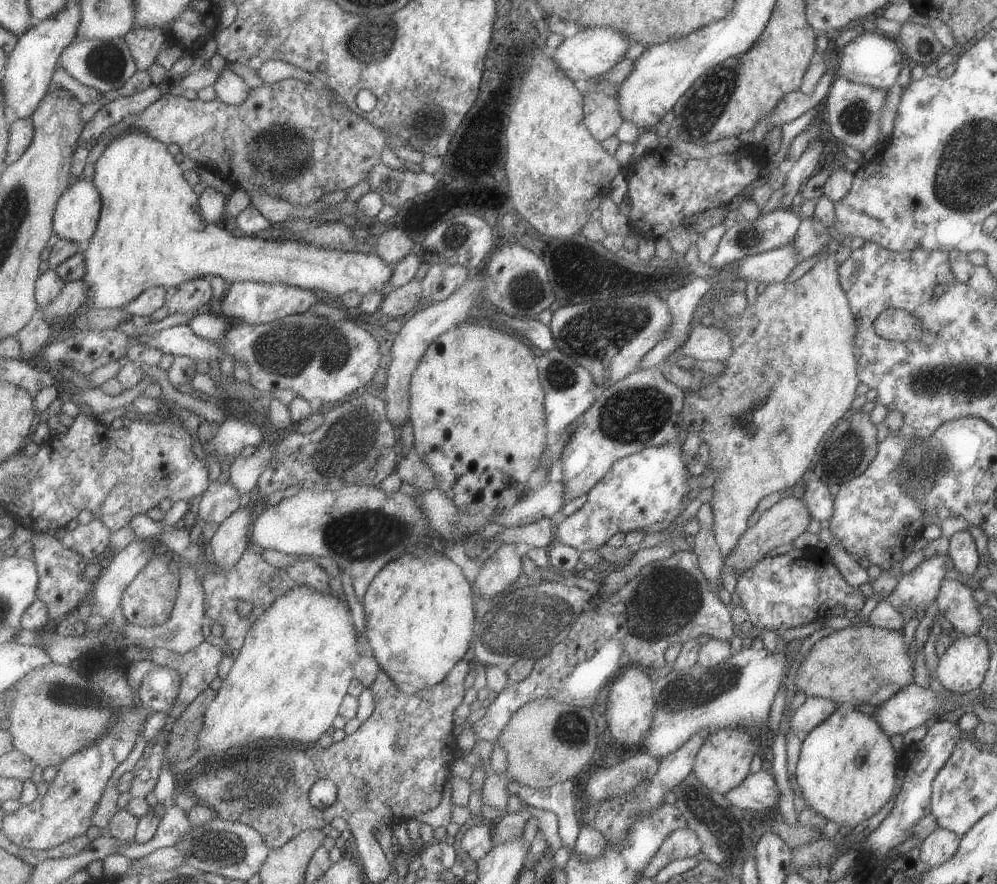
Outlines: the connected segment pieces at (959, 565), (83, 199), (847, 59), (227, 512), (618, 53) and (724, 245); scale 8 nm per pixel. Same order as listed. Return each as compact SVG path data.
M969 531L954 532L948 537L948 558L953 563L953 567L963 576L973 576L975 578L976 568L980 563L980 558L975 551L975 544Z
M84 178L77 181L68 188L68 191L60 198L60 202L57 205L54 218L55 233L59 235L59 238L75 241L84 247L89 244L93 235L97 232L102 208L102 196L97 185L93 181L84 180Z
M860 31L859 36L839 50L835 76L846 78L852 83L888 91L893 86L904 61L905 55L894 38L877 31Z
M217 480L210 482L209 488L203 494L198 516L206 522L222 523L241 506L241 493L235 485L227 480L221 484Z
M591 27L580 29L576 35L564 39L556 47L556 51L551 54L551 58L570 79L582 86L617 64L629 46L630 44L623 33L612 31L607 27Z
M795 207L785 209L774 209L771 212L757 216L755 220L748 221L740 218L721 235L716 251L711 255L708 265L716 271L721 270L726 264L756 255L760 252L782 247L791 243L801 222L801 217L796 213Z

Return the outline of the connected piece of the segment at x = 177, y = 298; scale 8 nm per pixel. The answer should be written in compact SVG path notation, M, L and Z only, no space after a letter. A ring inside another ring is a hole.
M203 277L169 288L166 306L169 306L171 314L194 312L197 315L199 307L211 302L211 298L213 288L209 284L209 278Z

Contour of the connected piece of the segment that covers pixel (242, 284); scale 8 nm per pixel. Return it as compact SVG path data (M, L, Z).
M239 281L227 287L227 294L221 299L223 314L235 323L243 322L250 325L268 323L277 319L284 319L289 315L306 313L311 306L320 302L316 291L292 287L286 284L270 285L253 281Z

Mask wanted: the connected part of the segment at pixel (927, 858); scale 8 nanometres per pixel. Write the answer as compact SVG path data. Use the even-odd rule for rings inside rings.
M936 827L918 846L921 860L930 867L949 860L957 850L960 838L953 831Z

